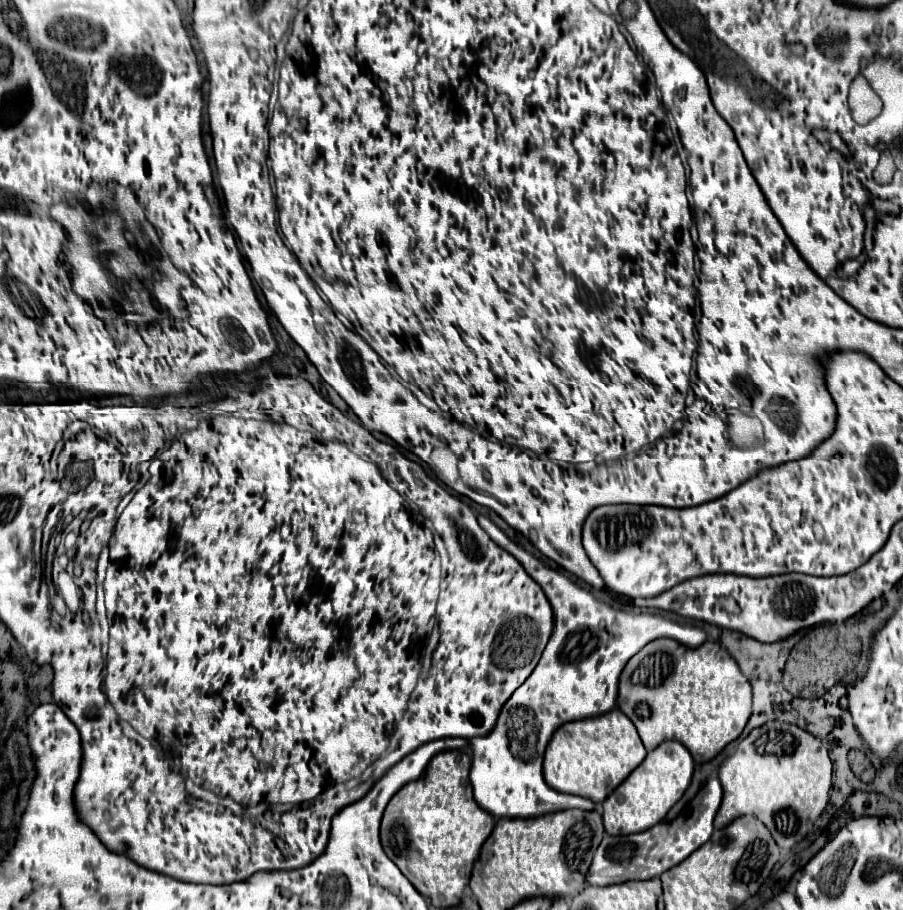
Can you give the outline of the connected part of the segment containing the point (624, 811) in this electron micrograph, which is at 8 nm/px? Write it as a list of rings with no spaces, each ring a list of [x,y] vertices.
[[[663,742],[621,782],[603,806],[603,824],[607,834],[635,834],[659,824],[669,808],[683,796],[693,776],[693,758],[681,742]]]

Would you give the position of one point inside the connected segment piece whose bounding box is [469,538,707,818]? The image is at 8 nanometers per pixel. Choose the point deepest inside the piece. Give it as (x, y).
(578, 675)

